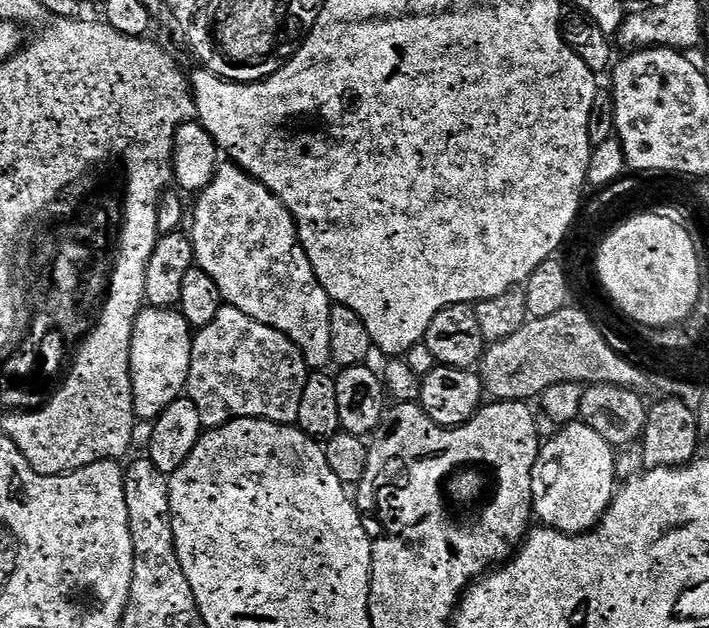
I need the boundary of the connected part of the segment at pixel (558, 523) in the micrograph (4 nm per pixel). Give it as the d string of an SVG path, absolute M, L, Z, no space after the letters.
M583 422L569 423L561 427L556 436L545 439L532 471L535 519L543 527L559 532L579 534L592 531L608 513L618 491L616 456L617 449Z

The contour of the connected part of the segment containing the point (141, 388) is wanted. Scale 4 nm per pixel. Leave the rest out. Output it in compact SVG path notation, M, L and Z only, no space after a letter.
M146 306L134 326L130 350L134 410L141 421L155 422L171 403L185 395L190 378L194 329L176 308Z

